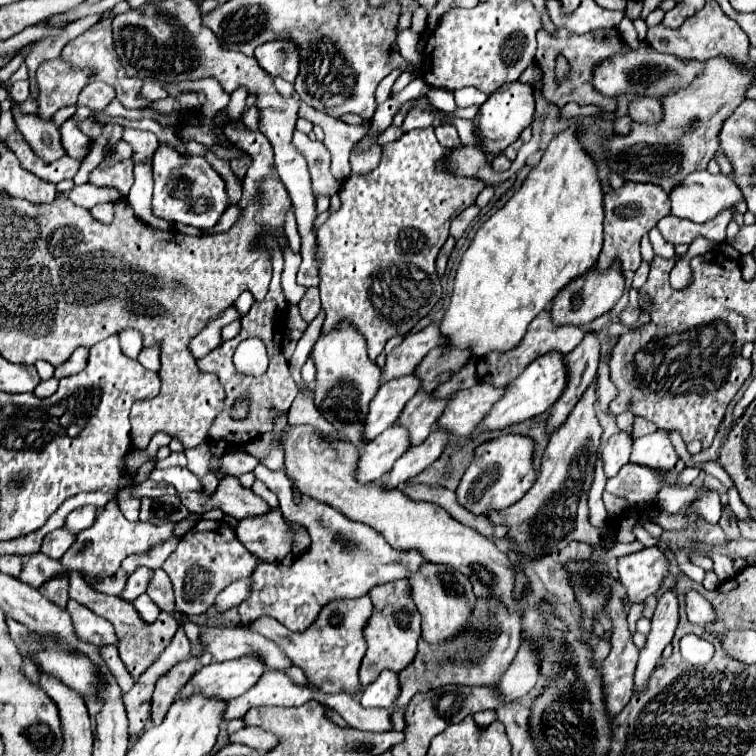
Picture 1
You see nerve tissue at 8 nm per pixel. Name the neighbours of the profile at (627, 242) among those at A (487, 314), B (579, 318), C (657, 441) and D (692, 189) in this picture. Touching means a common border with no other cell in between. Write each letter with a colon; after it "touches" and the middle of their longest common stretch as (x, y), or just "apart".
A: touches (602, 229)
B: touches (609, 267)
C: apart
D: touches (669, 203)

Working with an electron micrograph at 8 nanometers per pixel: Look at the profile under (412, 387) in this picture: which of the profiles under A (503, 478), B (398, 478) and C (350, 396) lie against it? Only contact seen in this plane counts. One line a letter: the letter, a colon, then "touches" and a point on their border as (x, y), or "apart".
A: apart
B: apart
C: touches (367, 414)

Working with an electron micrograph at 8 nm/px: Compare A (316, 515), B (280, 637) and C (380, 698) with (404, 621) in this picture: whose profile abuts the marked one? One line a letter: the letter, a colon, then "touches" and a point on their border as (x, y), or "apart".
A: touches (385, 583)
B: touches (364, 627)
C: touches (379, 674)

